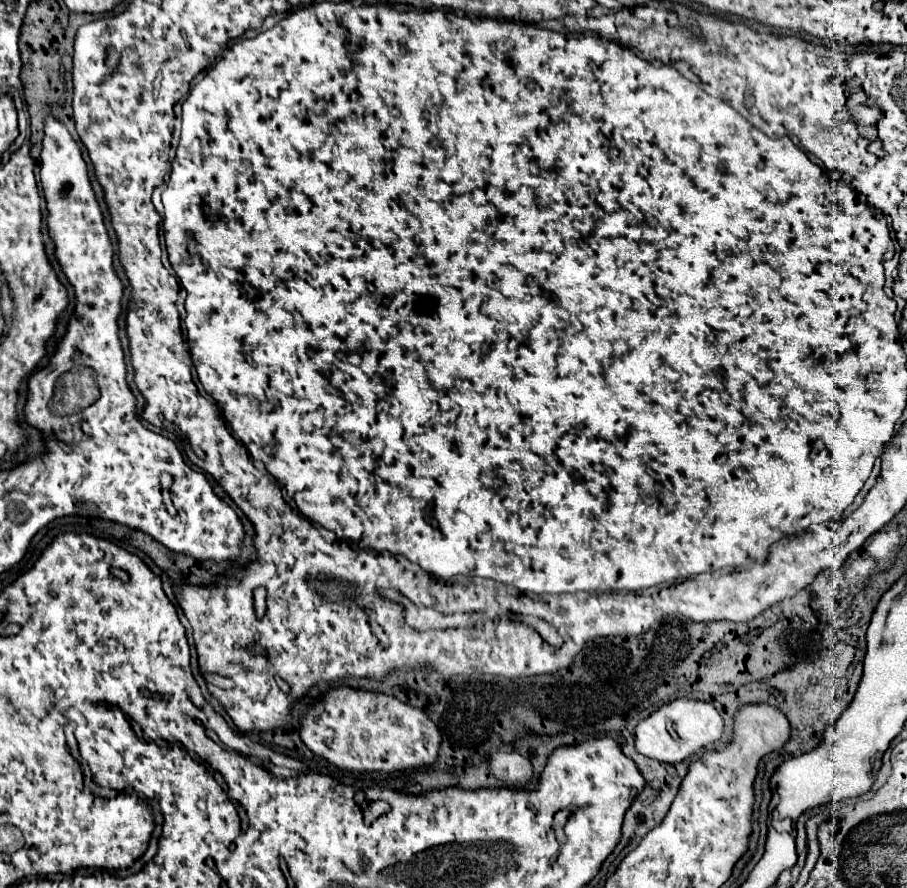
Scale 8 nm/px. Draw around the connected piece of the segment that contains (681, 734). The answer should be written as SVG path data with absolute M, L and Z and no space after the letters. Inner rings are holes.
M676 699L660 707L656 713L646 717L644 721L640 721L634 735L636 735L638 753L672 765L692 757L702 747L708 747L720 741L724 735L724 721L714 709L714 705L710 703L692 701L692 699Z

